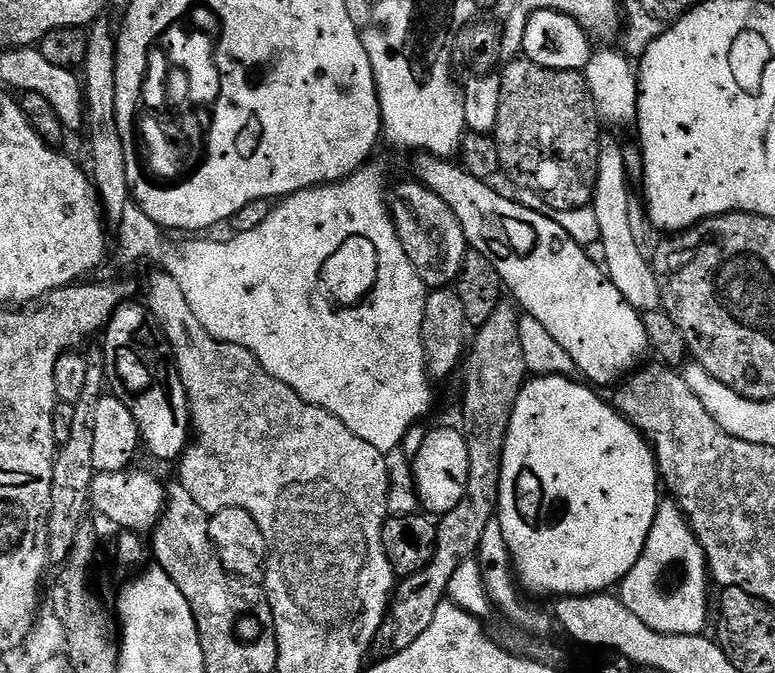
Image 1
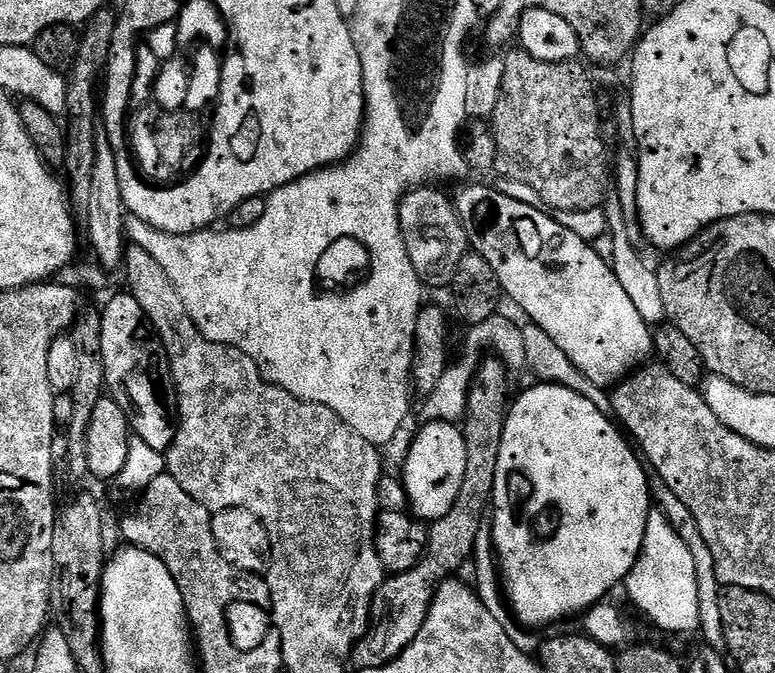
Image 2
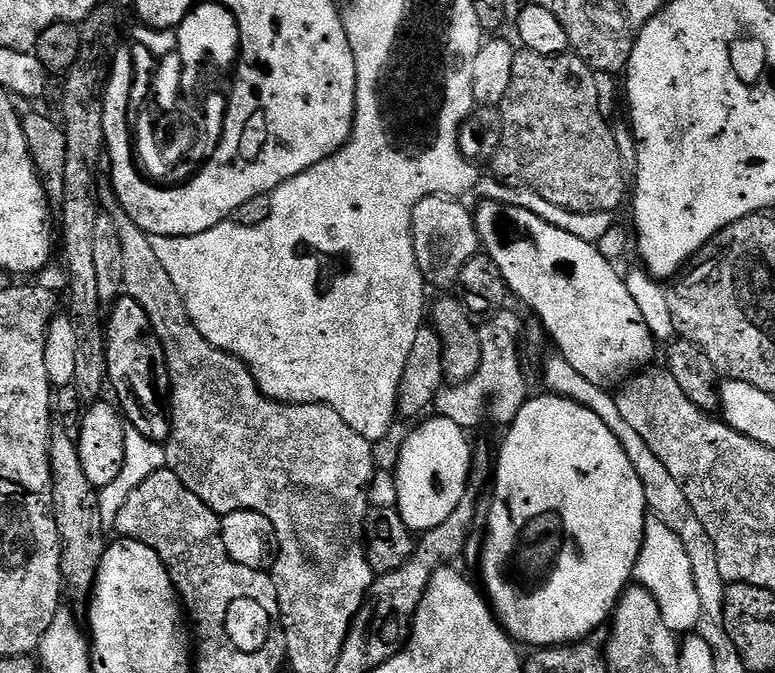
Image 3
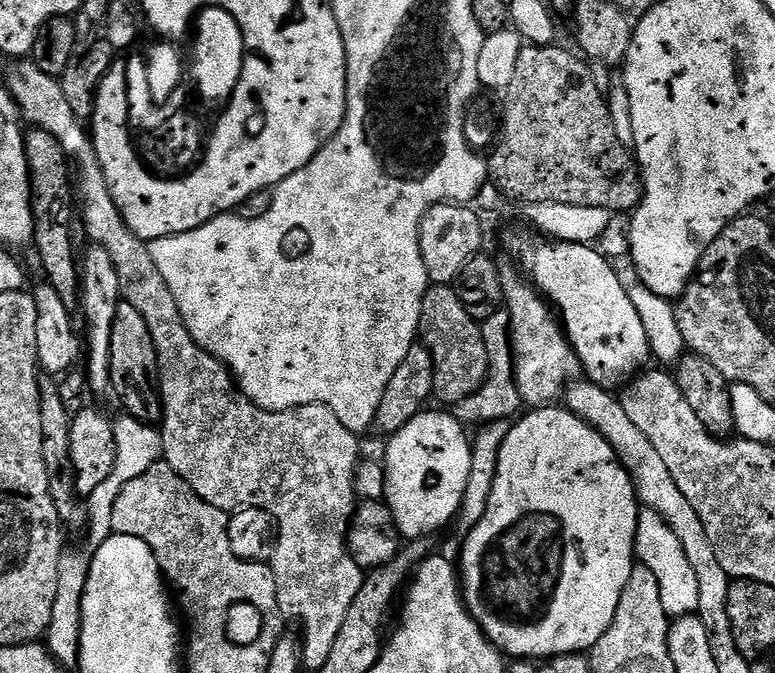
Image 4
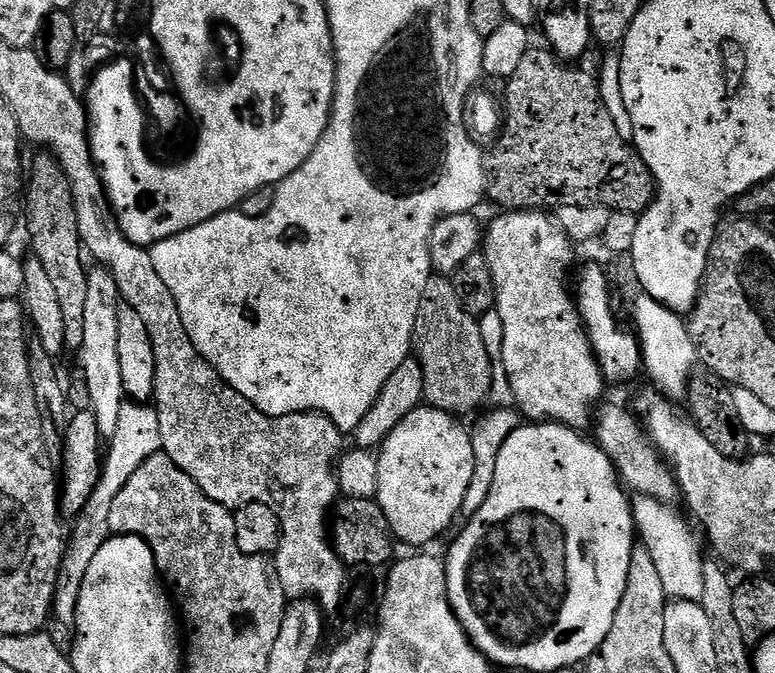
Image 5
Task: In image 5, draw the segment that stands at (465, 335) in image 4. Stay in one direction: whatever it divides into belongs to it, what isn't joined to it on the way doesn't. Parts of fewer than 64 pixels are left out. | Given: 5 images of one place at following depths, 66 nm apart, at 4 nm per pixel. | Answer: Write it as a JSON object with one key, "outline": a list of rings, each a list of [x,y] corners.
{"outline":[[[432,275],[426,282],[426,290],[422,290],[422,302],[418,306],[418,318],[414,322],[412,347],[414,359],[422,366],[424,400],[431,407],[450,412],[457,418],[464,418],[467,412],[474,411],[480,403],[484,404],[489,399],[494,361],[486,352],[479,319],[471,316],[462,306],[462,302],[458,302],[458,294],[454,294],[454,286],[447,275]]]}

